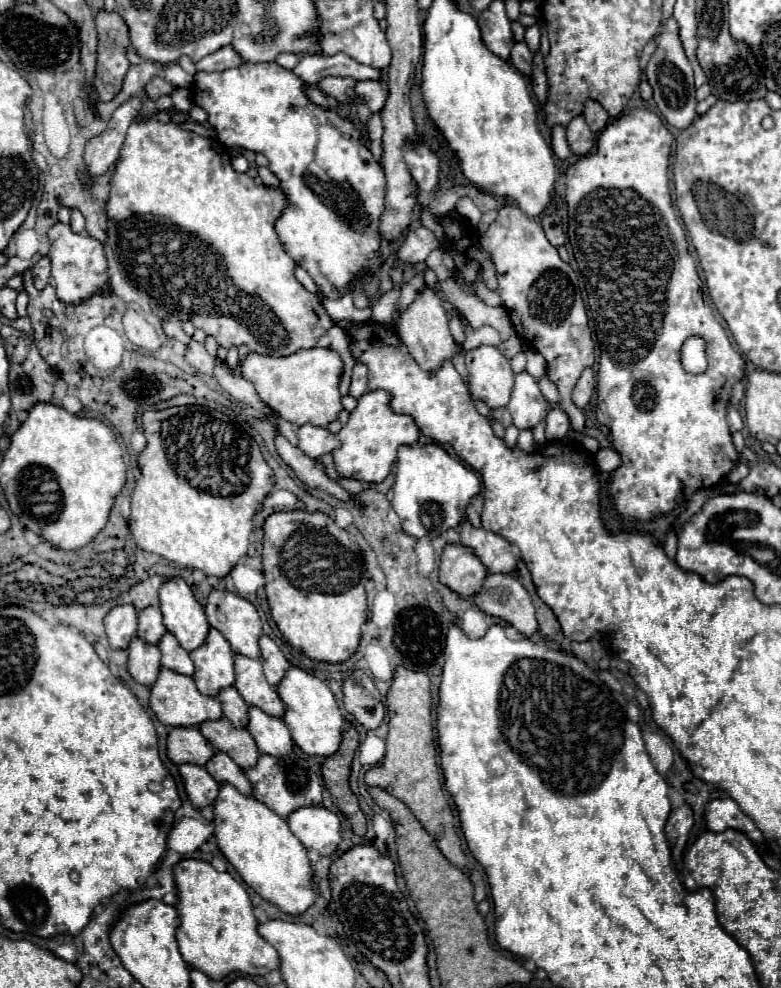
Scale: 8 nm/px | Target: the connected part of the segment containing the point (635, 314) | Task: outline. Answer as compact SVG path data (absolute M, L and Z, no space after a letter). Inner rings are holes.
M635 108L629 114L623 114L617 120L613 120L599 134L597 152L579 158L567 170L569 242L573 246L573 254L575 254L575 260L579 264L579 270L583 272L583 278L585 278L585 288L587 288L587 298L589 298L589 310L591 310L591 316L593 316L593 322L595 322L595 330L597 330L597 340L599 340L599 346L601 346L601 364L599 364L599 376L597 376L597 420L603 426L609 428L609 432L611 432L611 444L613 444L615 452L621 456L621 466L615 468L609 474L609 478L607 478L607 496L611 500L611 508L617 512L617 516L623 522L633 522L633 520L647 522L647 520L651 520L655 516L665 516L665 514L673 512L677 508L677 498L679 496L685 502L689 502L689 498L695 492L713 488L715 484L719 484L721 480L725 480L729 476L729 472L737 466L737 460L739 460L739 454L737 454L737 450L735 450L735 446L731 442L731 434L729 434L729 428L727 428L725 412L729 408L733 384L744 377L746 367L745 358L741 351L731 346L733 334L731 334L727 322L723 320L723 316L719 314L719 310L717 310L709 297L703 298L704 285L699 280L699 276L697 276L695 260L689 254L685 232L679 226L677 216L673 212L673 204L671 204L671 196L669 196L669 178L667 178L671 142L673 142L673 136L669 134L667 126L663 124L663 120L655 112ZM691 334L697 334L697 336L705 338L705 342L707 342L709 368L707 368L705 374L689 374L681 366L679 350L681 350L683 340L687 336L691 336Z

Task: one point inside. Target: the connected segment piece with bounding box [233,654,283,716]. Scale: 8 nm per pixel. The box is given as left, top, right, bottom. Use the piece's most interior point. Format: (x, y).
(249, 680)

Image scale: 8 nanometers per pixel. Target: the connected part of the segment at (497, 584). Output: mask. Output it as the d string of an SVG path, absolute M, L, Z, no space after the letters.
M489 574L481 592L473 596L473 602L485 614L501 618L527 638L539 632L533 600L523 584L513 576Z

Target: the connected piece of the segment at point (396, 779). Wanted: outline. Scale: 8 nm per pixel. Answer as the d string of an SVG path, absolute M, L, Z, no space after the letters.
M397 666L391 688L387 692L387 710L389 710L389 732L385 740L385 758L381 764L369 768L365 772L365 784L379 786L405 802L421 826L435 838L441 854L455 862L459 870L465 870L467 858L461 850L461 840L455 832L453 812L447 802L447 794L443 790L439 768L437 768L437 752L433 744L433 724L431 724L431 690L429 676L423 672L413 672L405 666Z

